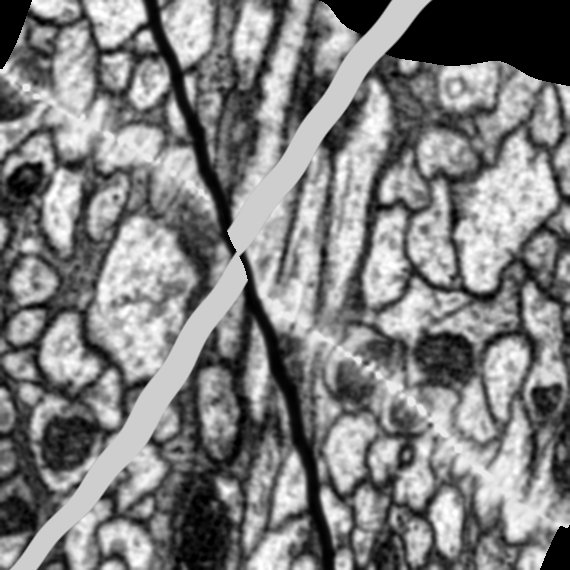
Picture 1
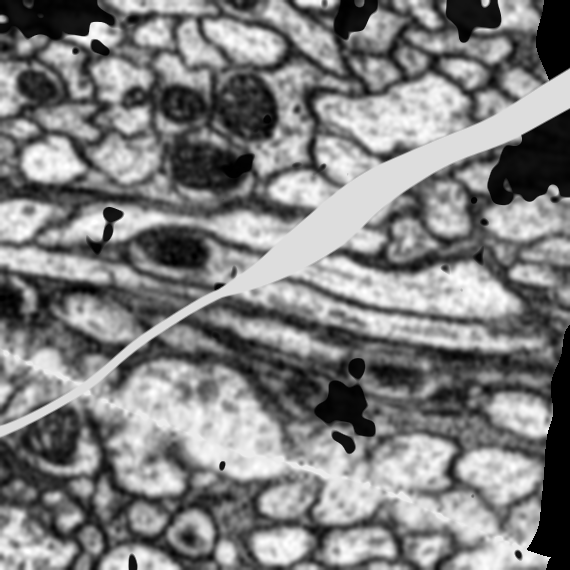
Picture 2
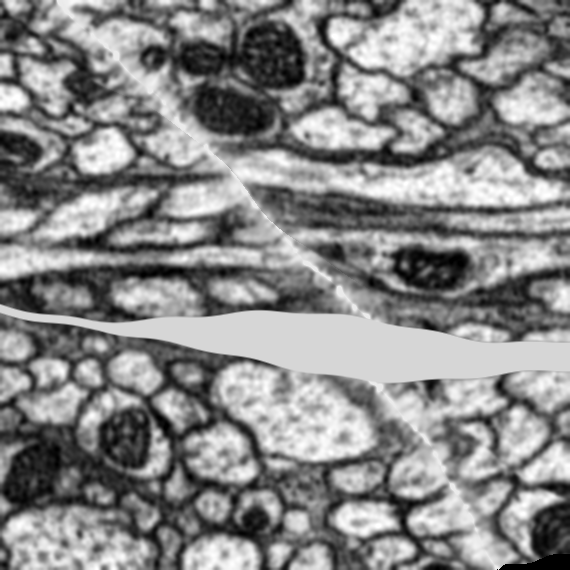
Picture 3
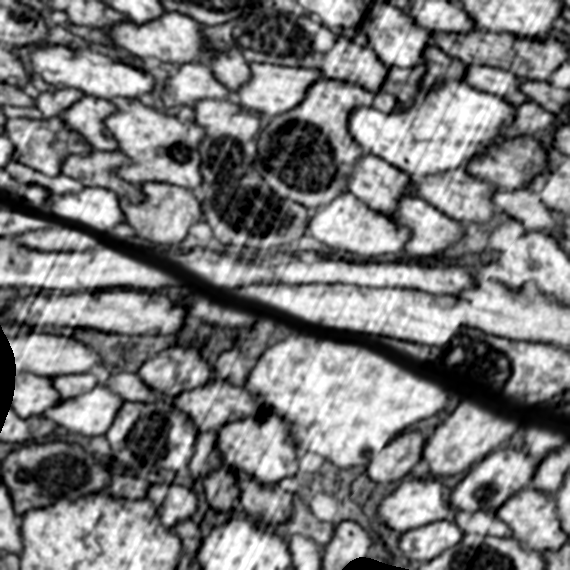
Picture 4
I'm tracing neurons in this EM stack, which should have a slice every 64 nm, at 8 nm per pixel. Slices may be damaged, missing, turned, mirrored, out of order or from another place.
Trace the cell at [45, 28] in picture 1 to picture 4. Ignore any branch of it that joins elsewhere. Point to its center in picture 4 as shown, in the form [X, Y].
[563, 562]

